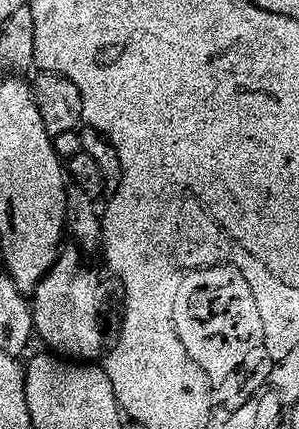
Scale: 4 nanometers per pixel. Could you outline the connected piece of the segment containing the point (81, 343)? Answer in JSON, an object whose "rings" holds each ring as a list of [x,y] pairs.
{"rings":[[[65,249],[58,254],[55,265],[32,292],[33,330],[36,338],[42,339],[49,346],[46,348],[60,358],[97,361],[106,350],[105,335],[101,332],[101,287],[92,269],[85,264],[86,256],[80,250],[72,250]]]}

